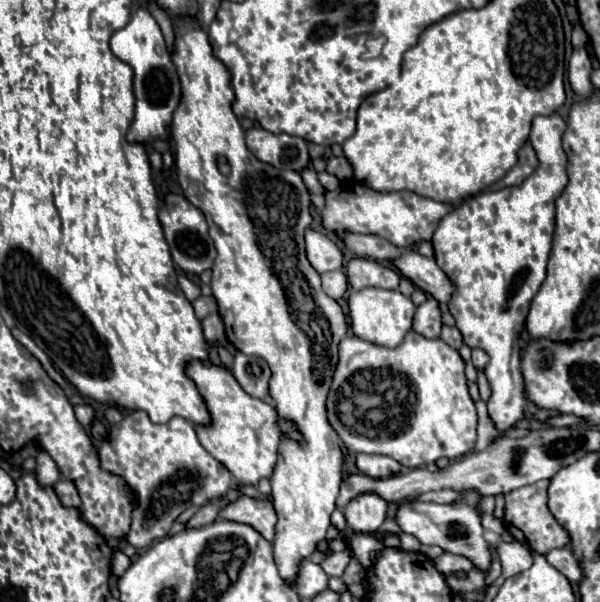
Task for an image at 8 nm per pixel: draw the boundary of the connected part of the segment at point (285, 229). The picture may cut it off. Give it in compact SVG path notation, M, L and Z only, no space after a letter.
M196 16L174 18L174 48L172 62L176 64L182 82L182 104L172 120L172 136L176 146L176 172L184 196L204 214L210 238L218 250L212 266L212 294L218 302L218 312L226 326L228 340L244 354L260 356L272 370L270 396L276 404L278 418L290 420L302 434L304 442L282 436L278 462L272 482L272 504L278 514L274 560L280 576L290 582L302 558L310 558L318 542L326 538L330 514L336 508L336 498L342 484L342 442L328 422L326 398L332 384L332 374L338 364L338 346L348 332L344 310L336 300L320 288L320 274L306 258L304 232L312 224L310 194L302 176L292 170L278 170L260 162L246 148L244 130L232 112L232 76L230 70L212 54L208 32Z

